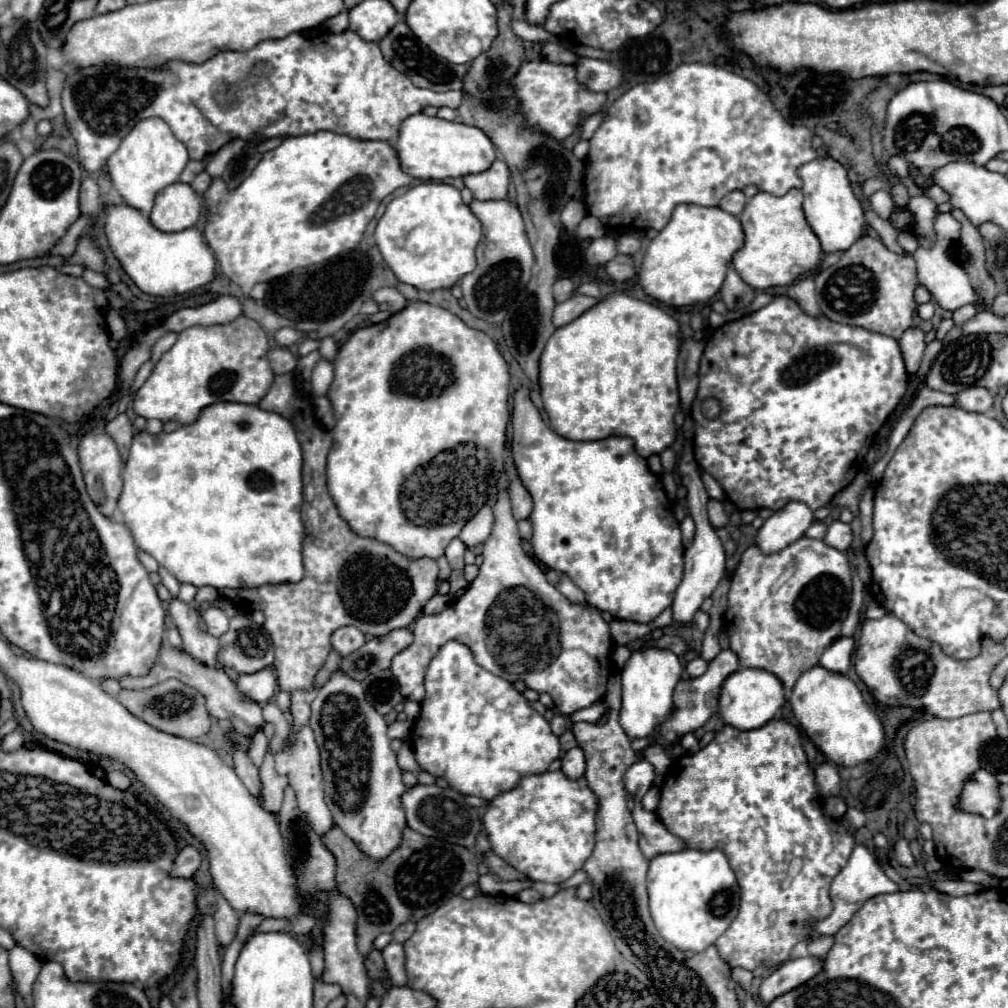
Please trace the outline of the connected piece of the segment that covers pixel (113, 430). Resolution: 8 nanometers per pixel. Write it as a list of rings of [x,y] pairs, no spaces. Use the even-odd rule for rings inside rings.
[[[118,415],[114,421],[110,421],[106,425],[106,433],[114,439],[114,443],[118,445],[118,451],[122,455],[122,459],[126,461],[128,453],[130,453],[130,441],[134,439],[134,427],[128,421],[126,415]]]

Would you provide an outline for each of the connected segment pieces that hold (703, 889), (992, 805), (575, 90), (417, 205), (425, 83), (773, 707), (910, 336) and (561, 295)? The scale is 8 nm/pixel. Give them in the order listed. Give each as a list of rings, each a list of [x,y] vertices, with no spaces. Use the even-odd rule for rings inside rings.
[[[682,849],[656,855],[648,869],[648,895],[660,937],[678,949],[692,953],[700,953],[714,945],[730,927],[740,907],[740,885],[720,849]]]
[[[980,769],[966,781],[962,793],[962,809],[990,819],[994,817],[994,813],[998,813],[1000,803],[1002,803],[1000,781],[992,773]]]
[[[546,59],[542,61],[528,61],[520,67],[516,79],[516,95],[522,101],[522,113],[528,119],[528,125],[540,127],[542,131],[550,133],[554,139],[564,139],[572,135],[578,125],[578,115],[598,113],[606,103],[606,93],[590,93],[576,81],[574,67],[570,65],[556,65]]]
[[[428,181],[414,185],[404,195],[390,201],[386,213],[376,225],[374,237],[384,261],[402,283],[414,285],[420,291],[436,291],[436,289],[452,289],[466,273],[474,271],[476,265],[474,249],[482,239],[482,225],[478,217],[474,217],[470,207],[462,201],[460,191],[456,187]]]
[[[398,23],[394,25],[394,29],[390,29],[390,33],[378,41],[382,55],[386,57],[386,61],[390,61],[390,65],[394,65],[394,69],[402,71],[416,87],[424,87],[424,89],[432,89],[432,91],[454,91],[462,87],[462,79],[466,75],[466,65],[454,65],[448,63],[446,59],[434,55],[426,45],[422,45],[418,41],[418,37],[410,31],[408,25]]]
[[[740,669],[734,675],[730,675],[720,693],[720,711],[722,717],[728,725],[748,731],[748,729],[758,729],[766,725],[774,715],[786,705],[782,681],[774,677],[774,673],[766,673],[764,669]]]
[[[912,327],[908,329],[902,339],[898,341],[904,361],[906,361],[906,369],[908,373],[916,373],[920,369],[920,363],[924,359],[924,351],[926,351],[926,333],[920,327]]]
[[[562,277],[562,279],[558,279],[554,283],[554,299],[556,299],[556,303],[562,303],[562,301],[570,299],[572,295],[574,295],[574,285],[572,285],[570,279]]]

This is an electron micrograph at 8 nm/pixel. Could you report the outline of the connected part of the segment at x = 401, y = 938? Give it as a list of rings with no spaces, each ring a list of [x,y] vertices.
[[[408,921],[406,925],[400,925],[392,935],[394,935],[394,941],[398,941],[398,943],[404,943],[404,941],[408,941],[410,937],[412,937],[412,933],[414,933],[414,929],[416,929],[416,925],[412,923],[412,921]]]

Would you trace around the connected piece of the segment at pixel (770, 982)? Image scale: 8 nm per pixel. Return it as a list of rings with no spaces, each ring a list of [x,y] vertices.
[[[802,957],[794,961],[786,961],[778,965],[772,975],[764,977],[758,989],[762,1005],[768,1005],[774,1001],[774,997],[780,997],[782,993],[788,993],[790,989],[796,989],[798,985],[806,983],[814,975],[818,975],[822,969],[822,959],[816,957]]]

